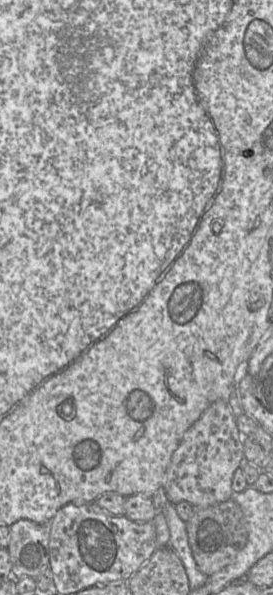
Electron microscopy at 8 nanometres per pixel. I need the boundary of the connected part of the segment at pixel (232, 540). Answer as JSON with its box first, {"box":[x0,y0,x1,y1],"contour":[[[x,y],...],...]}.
{"box":[186,498,248,576],"contour":[[[232,498],[208,507],[196,508],[194,515],[186,522],[186,529],[197,567],[207,576],[232,563],[248,540],[243,511]]]}

